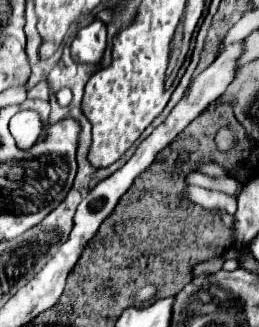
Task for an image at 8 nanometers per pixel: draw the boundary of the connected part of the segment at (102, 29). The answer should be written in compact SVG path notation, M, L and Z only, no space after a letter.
M94 20L90 26L82 28L72 42L72 58L80 64L98 64L106 50L106 24Z

